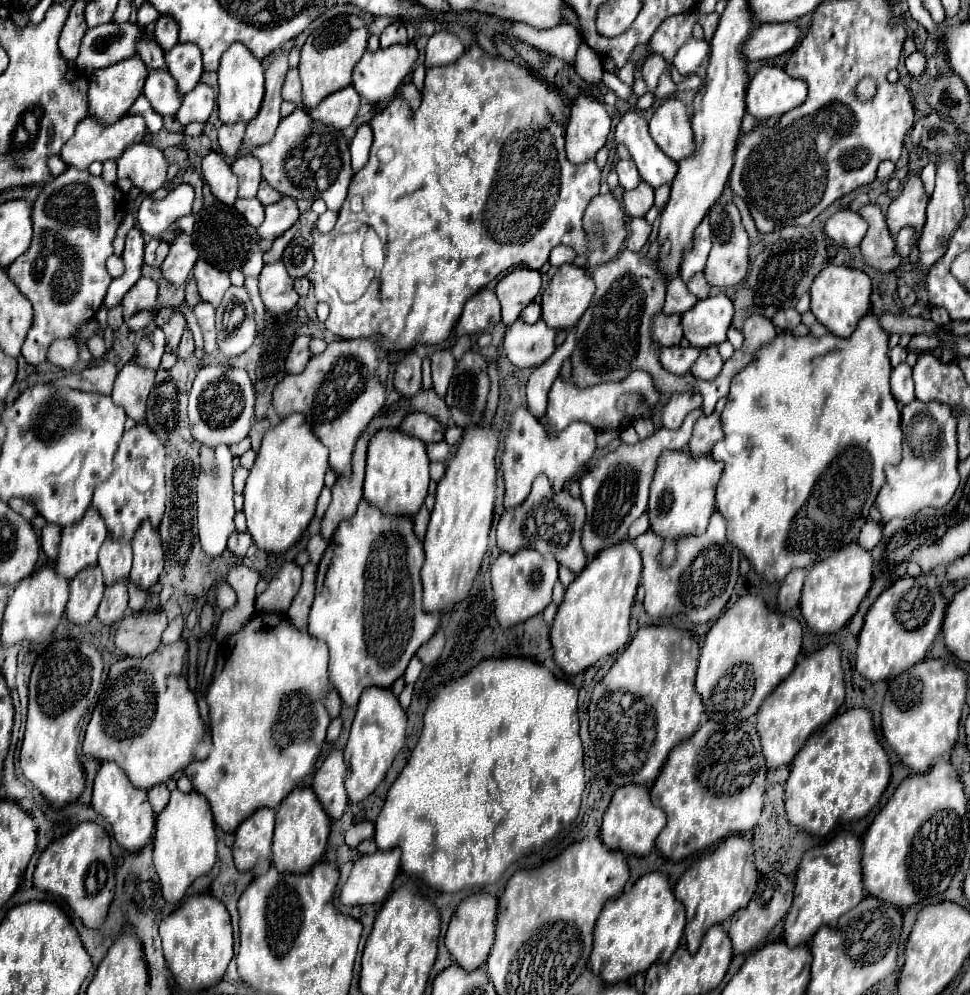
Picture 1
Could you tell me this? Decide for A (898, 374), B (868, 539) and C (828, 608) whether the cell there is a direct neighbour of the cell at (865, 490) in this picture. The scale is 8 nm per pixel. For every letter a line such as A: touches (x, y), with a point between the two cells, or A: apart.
A: touches (890, 386)
B: touches (860, 530)
C: touches (831, 554)

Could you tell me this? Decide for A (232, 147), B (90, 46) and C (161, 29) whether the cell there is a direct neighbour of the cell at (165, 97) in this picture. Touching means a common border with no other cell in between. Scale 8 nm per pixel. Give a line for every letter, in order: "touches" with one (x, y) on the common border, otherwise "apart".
A: apart
B: apart
C: apart

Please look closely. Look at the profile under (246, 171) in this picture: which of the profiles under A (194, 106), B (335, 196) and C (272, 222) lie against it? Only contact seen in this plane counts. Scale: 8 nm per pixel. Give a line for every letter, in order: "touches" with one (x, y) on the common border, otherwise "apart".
A: apart
B: touches (260, 163)
C: apart

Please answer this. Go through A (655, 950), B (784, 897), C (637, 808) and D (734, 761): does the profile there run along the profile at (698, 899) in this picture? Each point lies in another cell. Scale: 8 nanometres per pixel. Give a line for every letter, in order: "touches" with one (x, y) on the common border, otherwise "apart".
A: touches (685, 914)
B: touches (742, 907)
C: apart
D: touches (728, 837)

